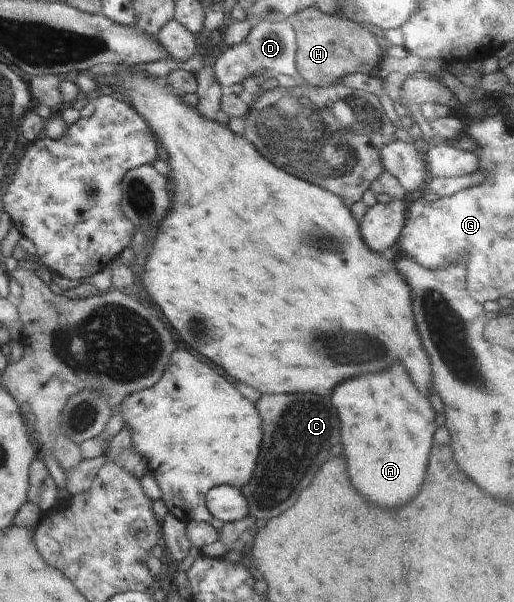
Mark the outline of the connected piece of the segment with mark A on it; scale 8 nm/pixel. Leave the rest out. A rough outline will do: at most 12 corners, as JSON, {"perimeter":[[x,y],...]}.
{"perimeter":[[405,367],[331,401],[353,487],[395,509],[421,491],[435,411]]}

